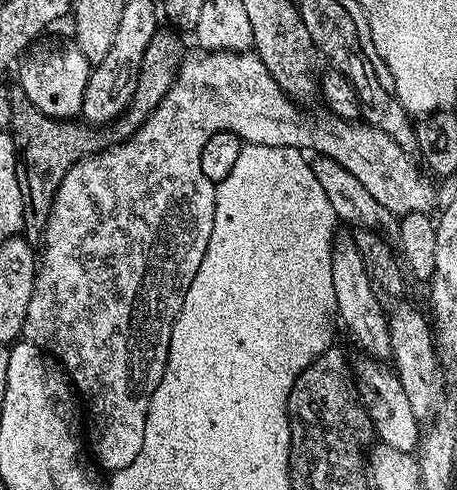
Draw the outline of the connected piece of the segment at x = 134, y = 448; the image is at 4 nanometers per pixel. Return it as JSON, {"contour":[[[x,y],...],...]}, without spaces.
{"contour":[[[198,50],[195,53],[195,56],[187,55],[183,59],[182,65],[178,68],[178,77],[172,82],[172,90],[168,90],[168,94],[164,94],[164,98],[156,106],[156,110],[152,110],[148,119],[140,127],[129,133],[130,137],[127,140],[122,140],[119,144],[112,145],[111,148],[109,146],[103,147],[92,155],[85,156],[80,162],[76,162],[72,166],[72,170],[68,170],[68,174],[64,176],[64,182],[60,182],[52,202],[52,214],[48,218],[46,230],[40,241],[40,263],[34,279],[32,302],[28,302],[28,314],[24,318],[24,326],[22,327],[22,336],[28,342],[32,342],[44,349],[45,352],[50,353],[66,369],[77,395],[84,405],[85,415],[86,412],[90,415],[88,428],[89,431],[91,428],[94,433],[91,436],[89,433],[88,436],[89,451],[92,453],[97,467],[110,474],[124,470],[124,466],[136,462],[136,454],[140,454],[140,446],[144,446],[144,422],[148,418],[148,406],[152,394],[156,390],[156,386],[160,386],[160,378],[164,378],[168,346],[172,338],[172,326],[184,306],[184,294],[188,294],[188,286],[192,286],[192,278],[196,278],[196,270],[200,270],[200,262],[204,262],[204,250],[208,250],[208,238],[212,238],[212,222],[216,214],[216,184],[208,180],[200,166],[200,156],[208,138],[218,132],[234,132],[239,139],[247,144],[288,146],[289,148],[309,150],[311,153],[314,151],[314,154],[318,156],[332,158],[336,162],[340,162],[340,166],[344,166],[344,170],[348,170],[348,174],[352,174],[352,178],[356,178],[356,182],[360,182],[360,186],[364,186],[364,190],[368,190],[368,194],[372,194],[372,198],[376,198],[376,202],[380,202],[380,206],[384,206],[399,218],[413,212],[433,213],[439,203],[438,192],[434,189],[433,184],[435,181],[421,167],[418,169],[414,165],[415,157],[404,154],[404,150],[400,150],[400,146],[396,146],[396,142],[388,134],[384,134],[384,130],[376,130],[365,122],[345,120],[329,110],[318,113],[306,112],[310,110],[303,110],[283,92],[281,86],[276,82],[276,78],[272,78],[268,66],[264,66],[264,62],[253,50],[244,52]]]}

